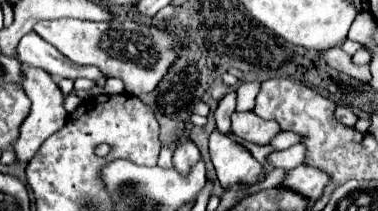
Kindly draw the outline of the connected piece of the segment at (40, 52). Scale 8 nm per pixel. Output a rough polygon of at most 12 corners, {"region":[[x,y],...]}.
{"region":[[34,31],[20,39],[16,57],[28,67],[66,79],[102,77],[82,67]]}

